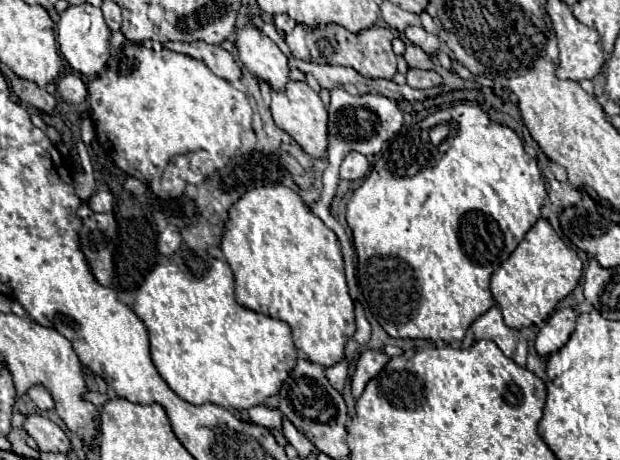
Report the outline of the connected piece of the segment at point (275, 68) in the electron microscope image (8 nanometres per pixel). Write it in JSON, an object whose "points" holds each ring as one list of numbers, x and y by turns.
{"points":[[243,25,237,31,235,47,239,49,239,59,255,77,271,83,271,87,277,89,285,87,289,81,287,57,267,35,253,25]]}

